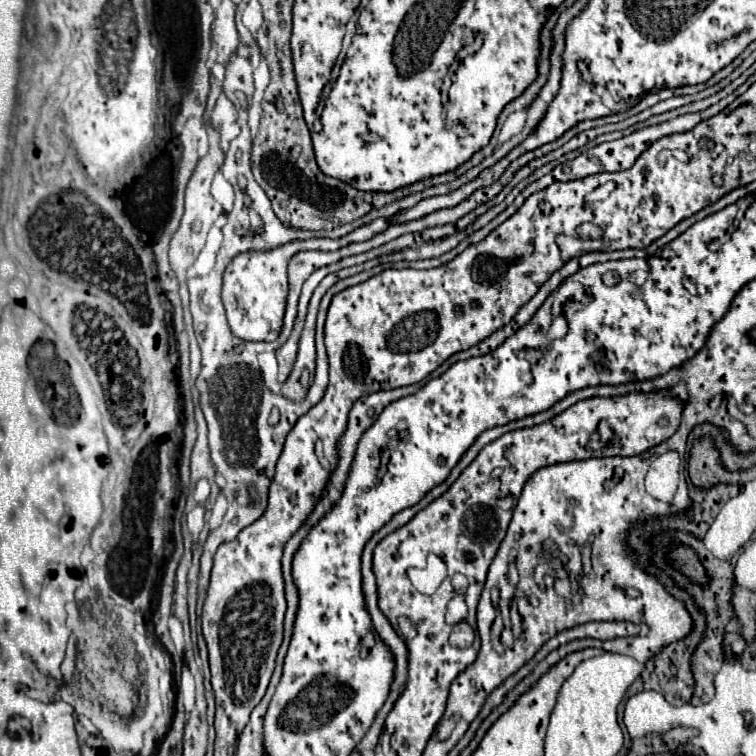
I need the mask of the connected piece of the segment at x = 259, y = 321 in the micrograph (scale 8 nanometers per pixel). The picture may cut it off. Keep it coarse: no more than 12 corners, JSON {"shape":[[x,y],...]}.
{"shape":[[373,220],[339,240],[293,240],[237,254],[221,296],[231,332],[275,340],[287,262],[301,250],[339,250],[389,226]]}

